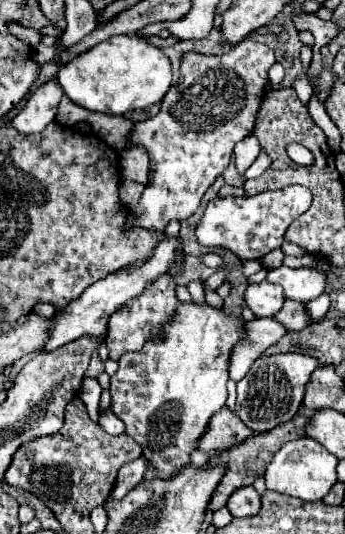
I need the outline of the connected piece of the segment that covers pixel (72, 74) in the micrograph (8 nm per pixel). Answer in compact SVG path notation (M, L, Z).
M123 34L113 36L67 62L57 72L57 80L77 106L103 114L125 114L163 100L171 86L171 62L161 48L139 36Z

